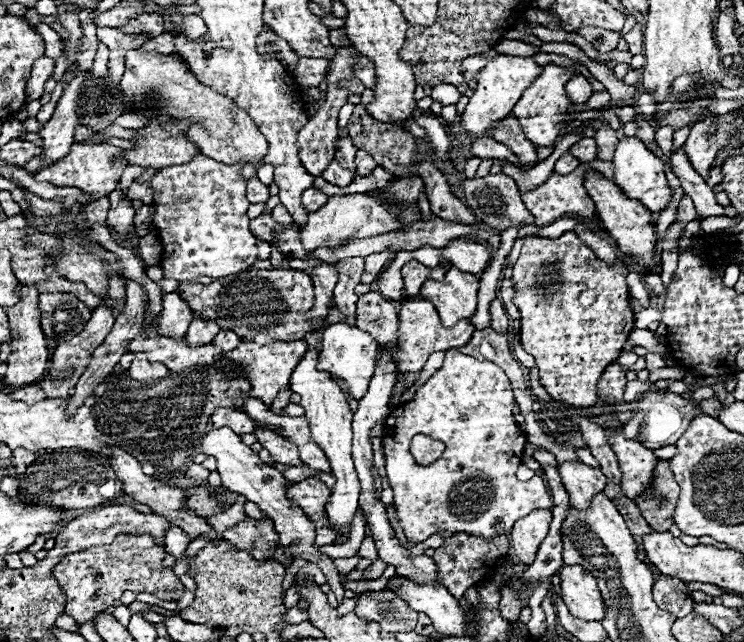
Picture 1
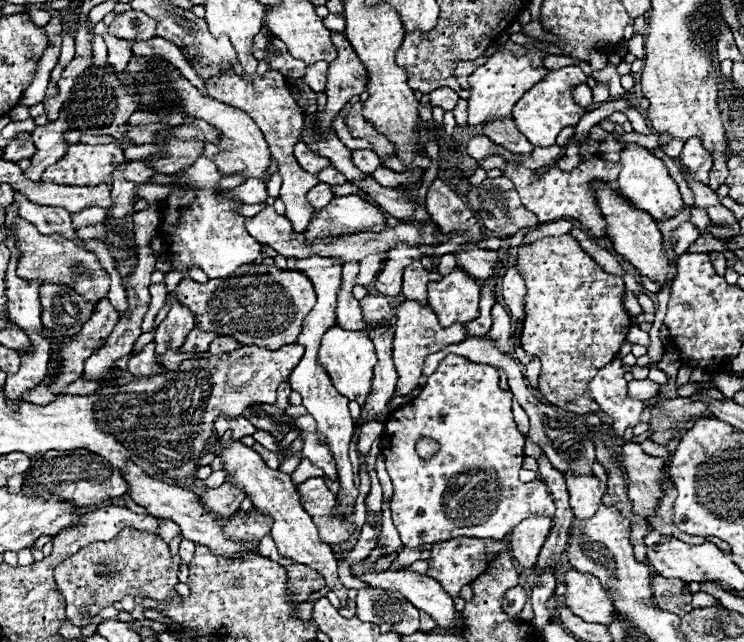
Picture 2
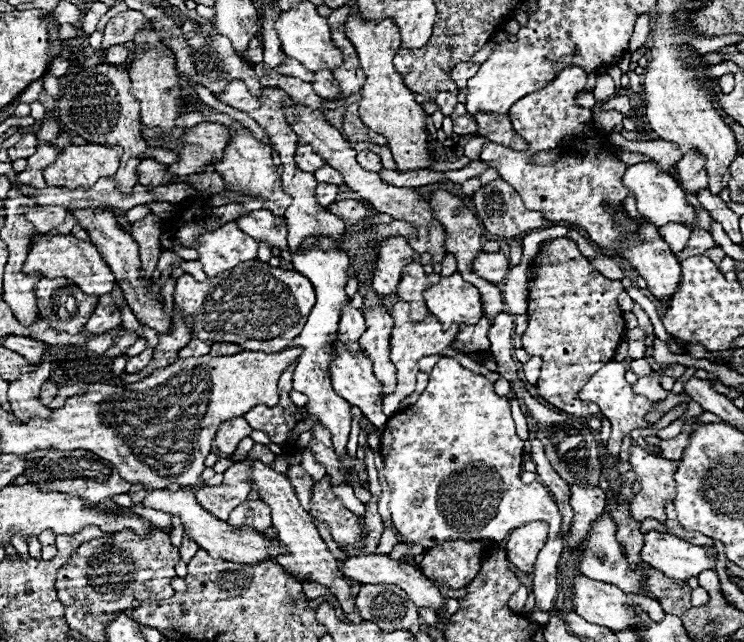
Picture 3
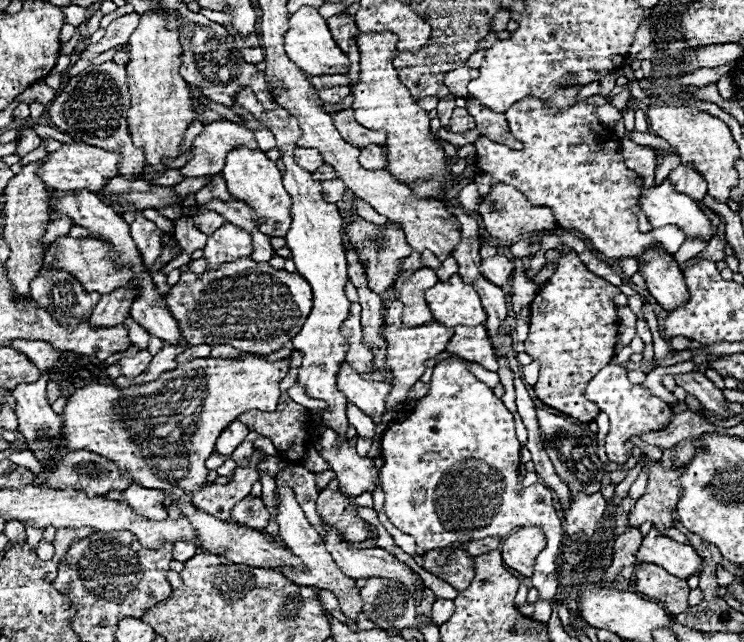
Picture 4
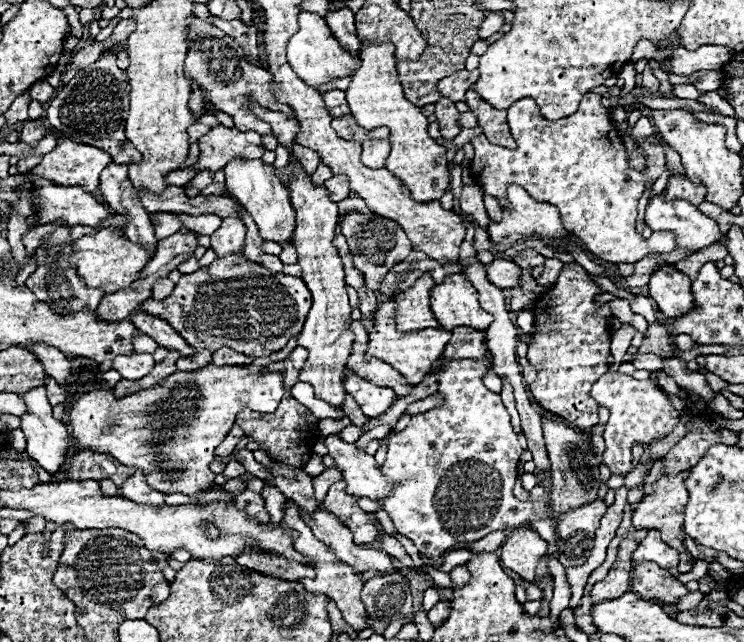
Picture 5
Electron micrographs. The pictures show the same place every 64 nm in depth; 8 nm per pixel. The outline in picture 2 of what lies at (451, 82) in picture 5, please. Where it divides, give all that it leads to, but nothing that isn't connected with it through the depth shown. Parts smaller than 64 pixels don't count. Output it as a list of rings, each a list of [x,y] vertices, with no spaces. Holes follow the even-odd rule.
[[[480,56],[480,58],[476,58],[476,60],[464,60],[464,62],[458,62],[454,74],[456,74],[456,78],[460,80],[460,84],[462,84],[464,88],[468,88],[468,82],[466,82],[468,76],[470,76],[478,66],[482,66],[484,60],[488,60],[488,56]]]

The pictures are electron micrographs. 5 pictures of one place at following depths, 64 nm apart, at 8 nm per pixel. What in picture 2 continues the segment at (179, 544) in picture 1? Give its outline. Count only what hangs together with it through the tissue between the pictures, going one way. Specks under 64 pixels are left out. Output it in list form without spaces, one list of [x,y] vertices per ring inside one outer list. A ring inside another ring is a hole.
[[[160,520],[160,530],[158,530],[158,534],[170,544],[172,542],[172,538],[174,536],[178,536],[178,526],[174,524],[174,522],[170,522],[170,520]]]

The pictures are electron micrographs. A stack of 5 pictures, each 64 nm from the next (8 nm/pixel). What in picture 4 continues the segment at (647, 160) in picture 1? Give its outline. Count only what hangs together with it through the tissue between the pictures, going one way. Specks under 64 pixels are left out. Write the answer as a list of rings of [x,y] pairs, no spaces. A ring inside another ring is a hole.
[[[634,172],[634,182],[640,188],[640,210],[646,214],[652,228],[674,224],[686,232],[686,238],[712,238],[712,224],[706,214],[686,194],[678,194],[666,178],[662,184],[644,188],[644,176]]]

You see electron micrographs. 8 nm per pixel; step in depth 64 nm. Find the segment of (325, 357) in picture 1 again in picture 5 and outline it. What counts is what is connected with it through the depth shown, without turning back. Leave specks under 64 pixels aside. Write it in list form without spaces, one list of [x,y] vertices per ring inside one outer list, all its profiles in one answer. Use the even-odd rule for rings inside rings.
[[[346,374],[344,380],[342,380],[342,386],[358,402],[358,406],[362,408],[362,412],[368,418],[378,418],[396,400],[396,396],[394,396],[394,392],[390,388],[368,384],[362,378],[358,378],[356,374]]]

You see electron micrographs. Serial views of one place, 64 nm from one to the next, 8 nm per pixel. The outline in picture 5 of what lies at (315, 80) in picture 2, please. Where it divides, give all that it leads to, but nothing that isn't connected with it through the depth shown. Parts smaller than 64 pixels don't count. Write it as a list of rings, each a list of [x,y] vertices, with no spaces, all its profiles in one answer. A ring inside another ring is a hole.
[[[330,90],[330,92],[324,92],[322,94],[324,102],[326,102],[326,108],[334,114],[334,116],[342,116],[342,114],[348,114],[348,106],[346,106],[346,92],[344,90]]]

